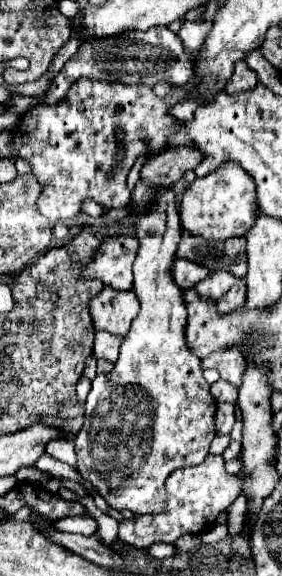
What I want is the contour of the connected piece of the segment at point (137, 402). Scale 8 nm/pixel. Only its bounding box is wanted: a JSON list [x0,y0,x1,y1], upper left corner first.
[75,186,215,514]

